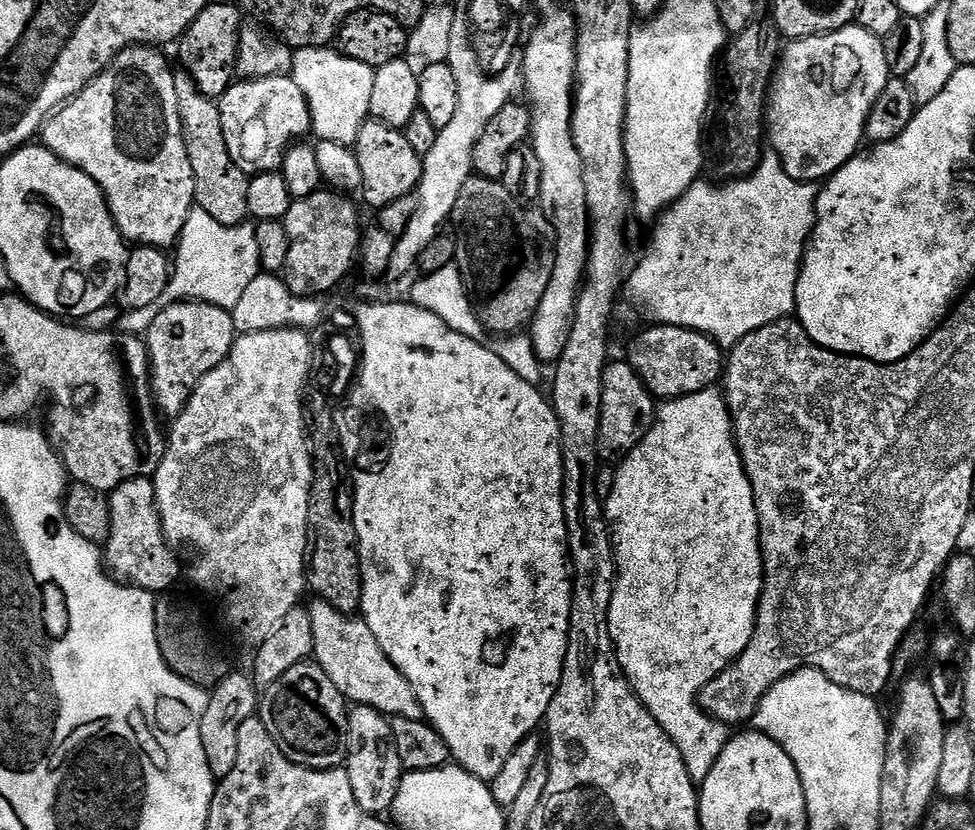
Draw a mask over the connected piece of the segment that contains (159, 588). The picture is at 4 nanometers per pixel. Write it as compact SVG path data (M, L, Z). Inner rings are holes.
M139 476L130 482L122 482L110 494L110 534L107 544L103 545L102 556L106 561L106 568L115 579L131 584L134 588L141 588L153 594L168 594L176 584L176 579L182 576L180 564L176 561L173 545L164 537L164 528L160 525L160 515L156 509L156 486L147 476Z

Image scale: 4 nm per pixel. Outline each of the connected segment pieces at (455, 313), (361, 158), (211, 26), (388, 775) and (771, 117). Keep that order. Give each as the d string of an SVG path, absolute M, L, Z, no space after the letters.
M455 263L429 276L421 275L419 279L420 281L412 288L411 303L416 304L422 310L430 310L430 314L438 314L438 318L442 318L442 322L446 326L450 326L458 334L462 334L471 340L477 340L479 344L487 344L488 349L494 355L502 358L502 362L506 362L506 366L510 366L510 370L514 370L514 374L518 374L518 378L522 378L522 382L530 382L537 386L543 385L545 365L540 361L538 354L534 350L534 342L531 335L490 335L476 316L470 293L465 288L464 278L461 276L460 269Z
M369 118L358 130L354 145L358 166L362 170L362 193L364 200L373 210L384 208L397 198L406 198L419 189L424 161L422 157L406 142L403 131L391 128L382 122Z
M210 2L180 37L178 41L178 47L180 47L179 67L187 72L202 94L219 98L233 84L236 76L241 23L242 17L234 5Z
M356 706L348 713L348 733L346 734L346 771L350 778L350 790L354 790L354 798L362 810L373 814L384 814L389 811L398 794L400 779L404 776L404 767L398 758L398 750L394 750L392 725L389 717L383 716L378 710L370 706Z
M849 26L847 28L839 28L837 32L825 32L823 36L796 38L789 44L792 45L789 48L787 45L783 49L774 73L774 87L771 89L770 103L766 108L766 140L769 145L772 143L771 151L779 156L782 166L786 170L786 174L790 174L790 178L805 182L824 182L827 181L829 176L833 176L846 161L857 155L858 149L865 143L866 118L870 114L874 102L878 102L878 94L882 94L882 90L890 79L888 67L886 66L884 42L874 34L862 30L859 26Z

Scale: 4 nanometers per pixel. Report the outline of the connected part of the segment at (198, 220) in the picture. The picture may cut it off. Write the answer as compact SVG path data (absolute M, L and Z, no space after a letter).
M193 207L188 215L175 252L170 283L162 298L158 298L157 309L190 299L204 300L231 310L246 294L246 286L250 286L250 282L254 282L254 278L262 272L255 227L248 222L238 226L222 226L222 222L214 222L206 210L197 207Z

